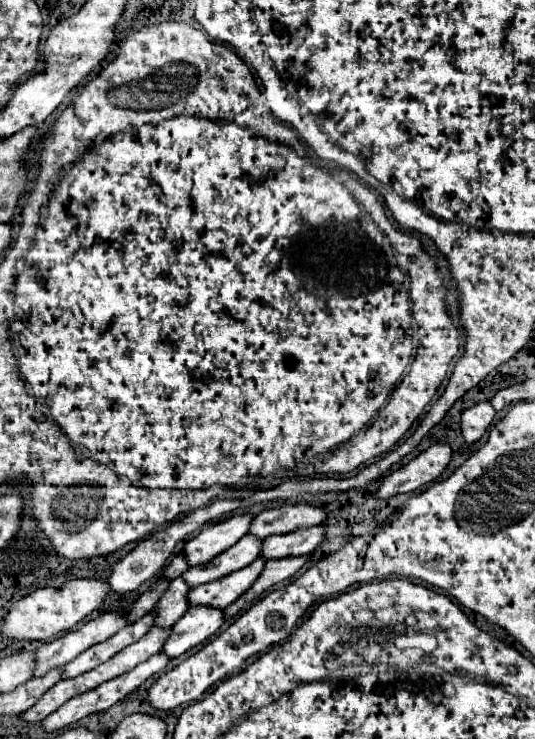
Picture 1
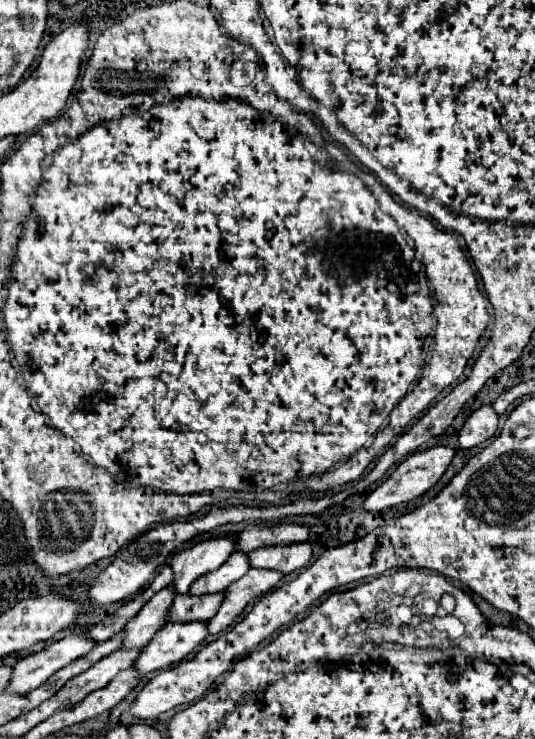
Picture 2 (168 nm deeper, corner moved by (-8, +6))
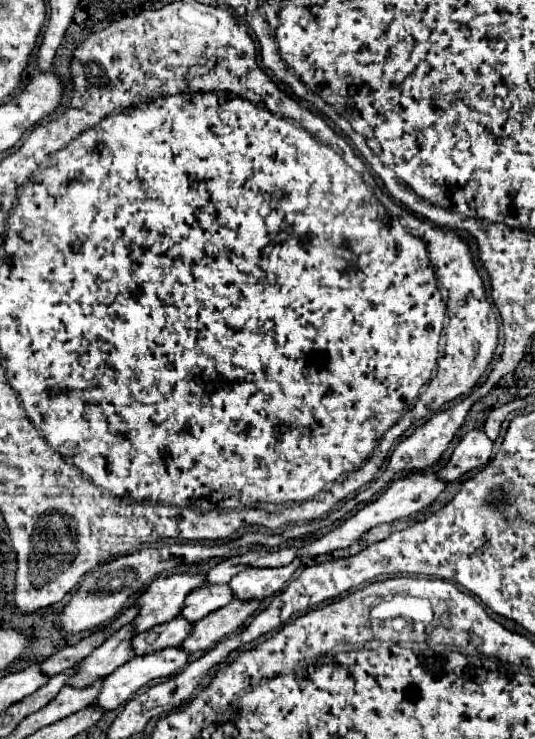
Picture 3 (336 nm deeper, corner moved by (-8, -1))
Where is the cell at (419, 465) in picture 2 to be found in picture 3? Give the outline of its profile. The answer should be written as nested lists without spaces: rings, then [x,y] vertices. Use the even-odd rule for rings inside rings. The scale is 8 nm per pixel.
[[[430,472],[430,474],[410,474],[410,476],[402,478],[402,480],[394,480],[394,482],[390,484],[390,488],[384,490],[384,492],[378,496],[378,500],[374,500],[374,502],[366,504],[364,508],[360,508],[352,518],[348,518],[344,524],[336,526],[336,528],[334,528],[332,532],[328,532],[326,536],[314,540],[314,542],[308,544],[308,546],[302,546],[302,548],[298,550],[298,558],[302,558],[304,554],[316,558],[316,556],[322,556],[322,554],[332,554],[332,552],[336,552],[336,550],[346,550],[346,548],[350,548],[364,532],[368,532],[370,528],[374,528],[374,526],[378,526],[378,524],[394,522],[394,520],[398,520],[398,518],[406,518],[406,516],[410,516],[410,514],[414,514],[414,512],[418,512],[418,510],[422,510],[422,508],[426,508],[428,504],[432,504],[432,502],[438,498],[438,494],[440,494],[442,490],[444,490],[444,482],[440,482],[434,472]]]

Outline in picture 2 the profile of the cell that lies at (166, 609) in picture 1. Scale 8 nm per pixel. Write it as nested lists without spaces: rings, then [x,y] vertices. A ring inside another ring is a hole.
[[[170,587],[158,591],[138,611],[138,615],[126,623],[126,637],[122,647],[130,649],[130,647],[144,647],[146,643],[150,643],[150,639],[160,631],[160,627],[168,623],[170,603],[174,603],[174,597],[176,595],[174,591],[170,591]]]

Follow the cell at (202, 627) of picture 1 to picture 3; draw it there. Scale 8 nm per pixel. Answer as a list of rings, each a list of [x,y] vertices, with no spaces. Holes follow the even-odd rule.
[[[168,648],[168,650],[158,650],[154,654],[146,654],[146,656],[136,656],[130,662],[126,662],[124,666],[120,666],[114,674],[110,674],[110,678],[106,678],[102,682],[102,690],[96,696],[96,700],[92,702],[94,708],[100,708],[102,712],[110,712],[116,710],[118,706],[122,706],[124,702],[128,702],[132,698],[132,694],[136,694],[142,686],[146,686],[152,680],[158,678],[168,678],[174,672],[178,672],[180,668],[184,668],[188,664],[188,654],[182,648]]]

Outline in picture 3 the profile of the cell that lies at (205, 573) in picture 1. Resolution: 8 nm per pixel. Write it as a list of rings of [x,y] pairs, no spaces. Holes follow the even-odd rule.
[[[204,584],[204,586],[198,586],[194,588],[182,610],[180,610],[180,616],[188,622],[198,622],[202,620],[204,616],[212,614],[214,610],[220,610],[222,606],[230,604],[232,602],[232,590],[230,586],[220,586],[220,584]]]

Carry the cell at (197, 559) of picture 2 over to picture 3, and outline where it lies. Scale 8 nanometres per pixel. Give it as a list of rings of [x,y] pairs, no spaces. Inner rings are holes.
[[[174,574],[168,578],[156,578],[146,592],[136,600],[138,616],[132,620],[134,634],[142,634],[152,626],[170,622],[178,616],[190,590],[206,584],[204,574]]]

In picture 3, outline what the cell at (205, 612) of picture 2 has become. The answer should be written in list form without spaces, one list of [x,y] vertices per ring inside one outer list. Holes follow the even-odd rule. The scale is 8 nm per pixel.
[[[182,616],[166,622],[166,624],[158,624],[152,630],[146,630],[138,636],[134,636],[132,646],[134,646],[134,656],[142,656],[142,654],[150,654],[156,650],[164,650],[170,646],[180,646],[182,640],[190,634],[192,624],[186,622]]]

